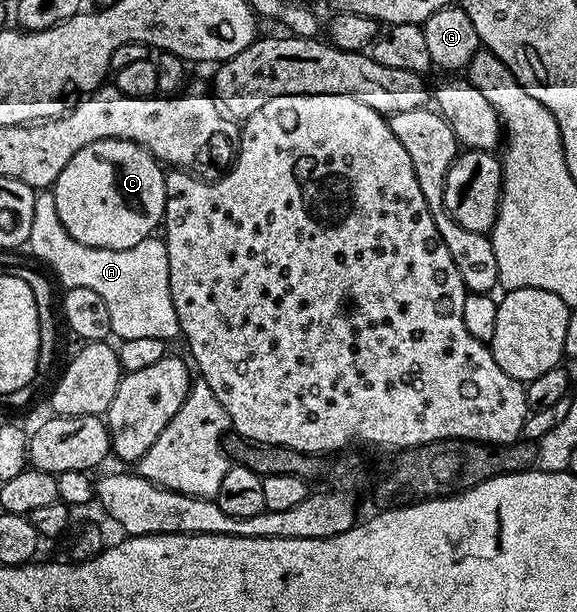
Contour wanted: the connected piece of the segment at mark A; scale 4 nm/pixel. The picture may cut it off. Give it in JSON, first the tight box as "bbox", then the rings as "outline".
{"bbox":[27,190,180,342],"outline":[[[40,190],[36,192],[34,223],[30,225],[27,247],[52,267],[51,275],[57,281],[60,279],[65,289],[86,286],[86,290],[94,290],[104,299],[110,310],[113,337],[120,340],[158,338],[171,342],[180,336],[178,314],[170,294],[170,262],[163,239],[149,238],[126,250],[82,246],[82,242],[70,238],[66,226],[62,226],[55,195]]]}

